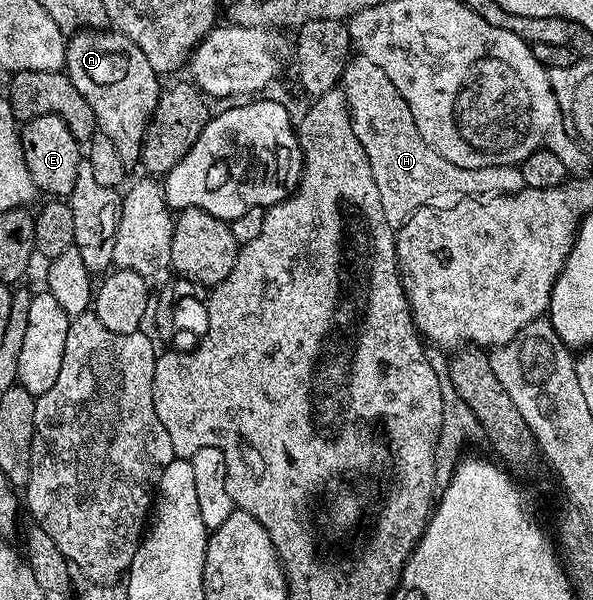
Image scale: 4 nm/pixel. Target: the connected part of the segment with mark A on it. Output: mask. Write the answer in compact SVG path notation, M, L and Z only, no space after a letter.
M87 29L73 32L66 40L64 72L76 90L88 101L95 114L97 130L112 137L112 145L120 152L120 161L133 168L142 157L142 138L154 116L158 98L164 87L157 71L148 65L148 57L140 53L134 42L117 29Z

